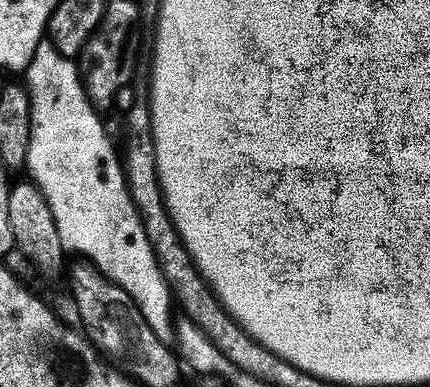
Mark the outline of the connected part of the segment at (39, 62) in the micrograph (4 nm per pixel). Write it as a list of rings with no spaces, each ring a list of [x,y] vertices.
[[[43,38],[32,54],[32,62],[24,69],[24,76],[26,76],[24,77],[24,83],[30,93],[30,105],[32,106],[32,134],[28,142],[25,167],[27,169],[30,168],[30,173],[28,173],[29,179],[37,184],[38,189],[44,194],[44,198],[52,210],[52,218],[56,218],[56,234],[60,234],[60,246],[63,253],[70,254],[70,252],[75,252],[78,256],[87,256],[95,264],[91,265],[102,276],[118,286],[120,290],[124,290],[124,294],[128,296],[130,301],[134,303],[134,307],[138,309],[138,313],[142,315],[142,321],[155,332],[159,339],[163,342],[173,341],[175,339],[176,316],[170,313],[170,300],[172,304],[170,286],[166,282],[166,275],[162,273],[162,267],[158,265],[158,258],[155,256],[152,246],[146,237],[146,231],[142,225],[141,211],[136,206],[131,206],[130,200],[126,200],[126,196],[130,193],[130,187],[126,184],[126,174],[123,165],[120,163],[119,157],[118,160],[114,157],[114,148],[110,145],[110,136],[106,133],[106,128],[102,125],[101,118],[94,113],[97,112],[95,105],[91,104],[86,96],[84,76],[80,71],[79,65],[71,57],[60,54],[60,50],[56,50],[56,46],[51,44],[49,39]]]

